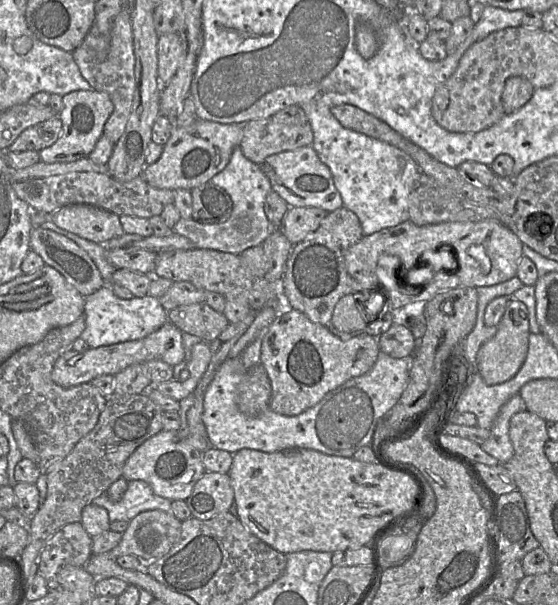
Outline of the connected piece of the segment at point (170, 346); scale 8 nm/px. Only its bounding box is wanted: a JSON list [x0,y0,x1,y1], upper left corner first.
[51,321,184,388]

